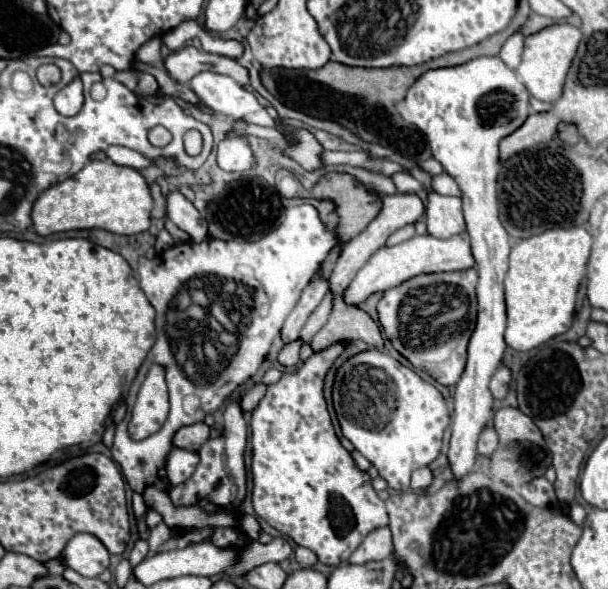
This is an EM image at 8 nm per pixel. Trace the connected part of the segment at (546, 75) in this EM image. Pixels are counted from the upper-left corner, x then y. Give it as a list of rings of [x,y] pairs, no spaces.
[[[553,24],[547,26],[531,36],[525,38],[525,50],[523,50],[523,60],[517,68],[517,74],[525,82],[527,90],[543,102],[555,102],[561,96],[561,88],[567,76],[567,70],[571,66],[571,60],[577,52],[581,40],[581,30],[571,24]]]

